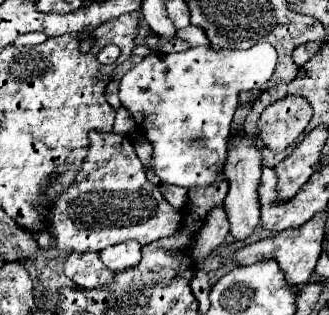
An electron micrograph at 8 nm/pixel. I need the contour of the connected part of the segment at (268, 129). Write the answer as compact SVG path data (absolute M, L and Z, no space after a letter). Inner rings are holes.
M285 96L277 100L259 120L259 138L273 152L281 152L291 146L299 134L303 134L313 115L312 108L301 96Z

